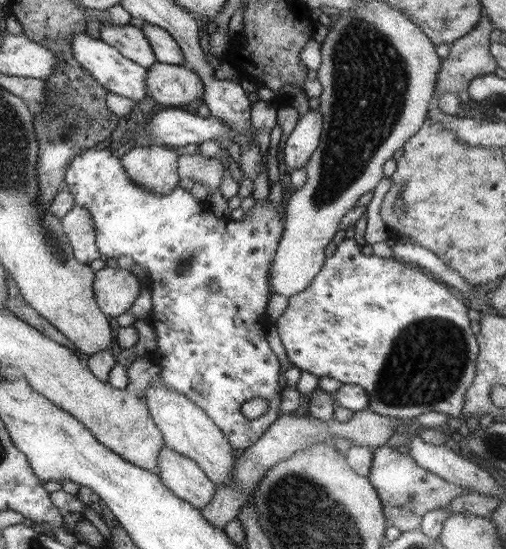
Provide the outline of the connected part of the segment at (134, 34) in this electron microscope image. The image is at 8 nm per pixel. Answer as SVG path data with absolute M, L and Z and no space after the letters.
M104 23L100 30L100 39L115 47L126 59L134 60L134 63L142 67L149 68L157 61L142 28L129 23L123 26Z

